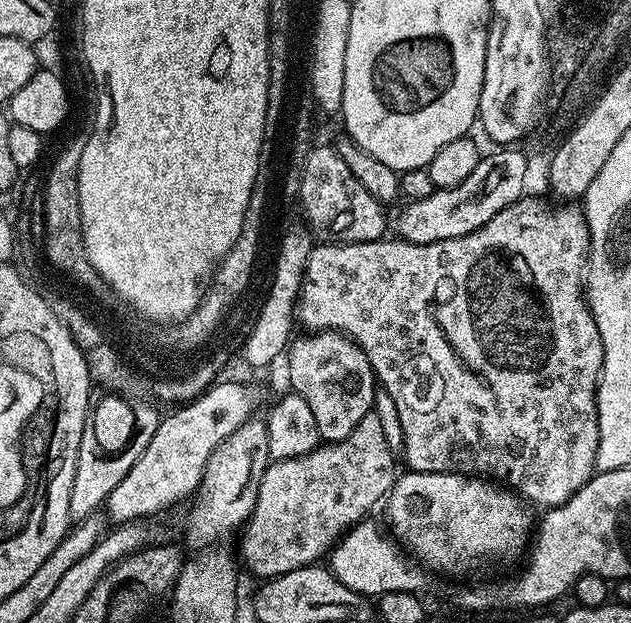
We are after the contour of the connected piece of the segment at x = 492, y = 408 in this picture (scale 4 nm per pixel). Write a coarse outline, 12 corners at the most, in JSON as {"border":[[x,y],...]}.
{"border":[[578,203],[316,243],[298,323],[410,471],[556,508],[597,471]]}

